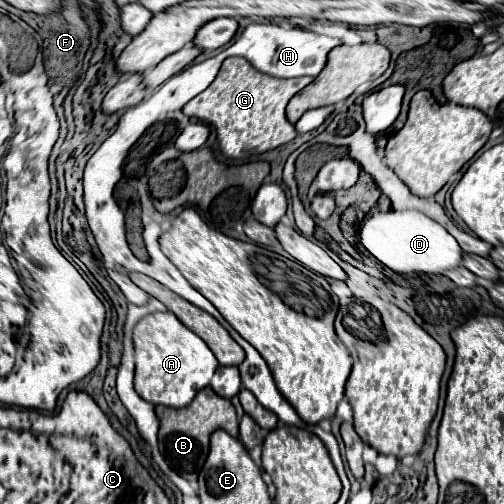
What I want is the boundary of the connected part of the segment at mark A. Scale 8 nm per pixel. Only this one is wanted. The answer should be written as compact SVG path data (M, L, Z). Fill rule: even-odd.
M154 313L146 315L134 327L134 349L136 349L136 377L134 389L136 393L154 405L166 407L186 407L196 397L196 393L210 385L214 371L218 369L218 359L214 353L196 337L196 333L188 331L174 313Z

